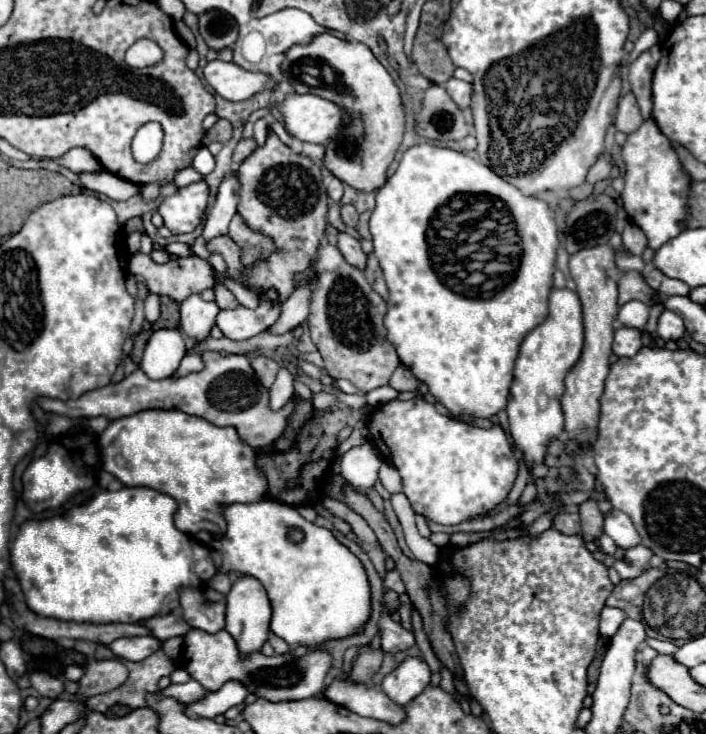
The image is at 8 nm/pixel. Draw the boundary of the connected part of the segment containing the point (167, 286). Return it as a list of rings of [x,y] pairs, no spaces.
[[[133,254],[131,262],[129,262],[129,272],[131,274],[141,274],[147,282],[149,292],[155,292],[159,296],[169,296],[175,302],[183,302],[189,294],[199,294],[207,288],[213,288],[213,266],[209,260],[203,260],[199,256],[187,256],[187,258],[173,258],[167,264],[157,264],[151,260],[151,256],[147,254]]]

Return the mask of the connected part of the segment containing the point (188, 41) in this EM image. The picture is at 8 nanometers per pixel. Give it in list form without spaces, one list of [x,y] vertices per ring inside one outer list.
[[[181,20],[174,24],[175,31],[179,37],[184,41],[184,43],[190,47],[196,47],[196,39],[194,34],[191,32],[189,27]]]

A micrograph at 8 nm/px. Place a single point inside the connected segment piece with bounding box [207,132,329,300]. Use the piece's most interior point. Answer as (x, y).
(281, 196)

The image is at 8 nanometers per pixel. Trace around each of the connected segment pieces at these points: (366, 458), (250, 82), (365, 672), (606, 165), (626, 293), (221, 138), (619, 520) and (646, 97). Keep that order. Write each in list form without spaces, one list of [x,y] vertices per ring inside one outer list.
[[[365,442],[341,456],[341,478],[345,484],[355,488],[355,492],[367,494],[367,490],[373,488],[377,482],[381,464],[381,456],[369,442]]]
[[[223,60],[209,62],[203,68],[203,74],[207,84],[225,100],[231,100],[231,102],[247,100],[253,94],[275,86],[275,80],[271,76],[253,74],[233,62],[223,62]]]
[[[369,648],[367,652],[361,652],[353,664],[349,678],[355,682],[369,682],[371,676],[379,670],[381,660],[383,660],[383,650]]]
[[[599,158],[593,166],[591,166],[591,170],[589,170],[589,174],[587,174],[587,182],[599,182],[599,180],[605,180],[607,176],[609,176],[609,172],[611,172],[611,168],[613,168],[613,164],[607,160],[607,158]]]
[[[625,272],[619,280],[619,306],[623,306],[629,300],[641,300],[645,304],[651,304],[653,290],[645,284],[643,276],[637,272]]]
[[[219,120],[213,128],[207,130],[203,144],[205,144],[205,146],[211,144],[211,142],[223,142],[223,144],[225,144],[225,142],[231,138],[231,132],[233,132],[231,122],[229,122],[229,120]]]
[[[611,510],[605,516],[605,534],[611,536],[613,542],[623,550],[629,550],[629,548],[641,544],[639,532],[635,532],[631,518],[621,510]]]
[[[653,46],[645,50],[643,54],[639,54],[639,58],[629,64],[631,92],[635,94],[645,120],[651,118],[651,106],[653,106],[651,104],[651,80],[653,80],[653,72],[655,72],[659,58],[661,58],[659,46]]]

